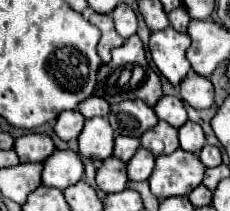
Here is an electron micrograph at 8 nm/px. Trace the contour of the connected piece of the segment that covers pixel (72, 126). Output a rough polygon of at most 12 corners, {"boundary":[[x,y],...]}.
{"boundary":[[78,110],[60,112],[54,132],[70,142],[80,136],[84,116]]}

